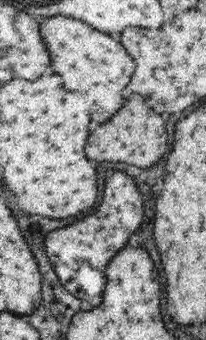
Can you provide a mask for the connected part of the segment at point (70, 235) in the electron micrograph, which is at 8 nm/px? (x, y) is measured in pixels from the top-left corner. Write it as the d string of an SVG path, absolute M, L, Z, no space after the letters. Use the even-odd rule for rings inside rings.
M112 171L106 177L104 197L96 213L76 221L74 225L68 225L64 229L50 231L44 239L44 247L48 253L48 259L60 279L60 283L76 299L92 303L94 307L102 303L102 291L106 285L106 277L100 277L105 273L108 262L120 251L122 245L126 245L128 237L140 227L142 223L142 199L138 193L138 187L134 179L122 171ZM90 273L96 273L90 277Z

